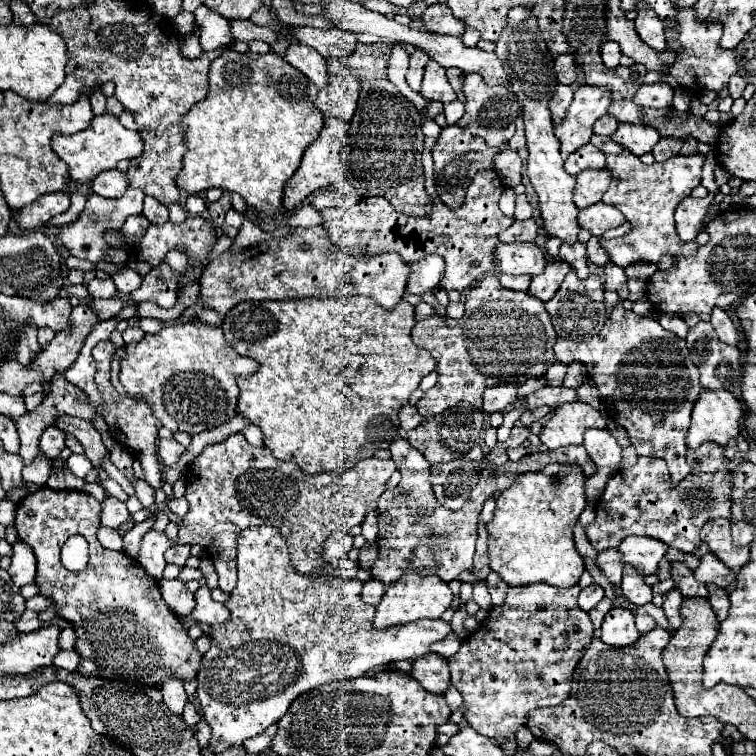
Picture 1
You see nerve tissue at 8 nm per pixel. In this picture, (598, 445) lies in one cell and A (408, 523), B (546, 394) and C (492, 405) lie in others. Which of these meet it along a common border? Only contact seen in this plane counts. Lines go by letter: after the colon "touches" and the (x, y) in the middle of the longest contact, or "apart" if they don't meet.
A: touches (589, 455)
B: apart
C: apart

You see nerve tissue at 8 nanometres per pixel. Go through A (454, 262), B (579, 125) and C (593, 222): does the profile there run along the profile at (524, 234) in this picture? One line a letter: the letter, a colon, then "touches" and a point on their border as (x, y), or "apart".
A: touches (503, 230)
B: apart
C: apart

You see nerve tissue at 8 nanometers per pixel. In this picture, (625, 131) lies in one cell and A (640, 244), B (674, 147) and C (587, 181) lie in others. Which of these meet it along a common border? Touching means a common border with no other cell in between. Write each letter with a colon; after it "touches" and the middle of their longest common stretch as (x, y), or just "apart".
A: touches (624, 147)
B: touches (655, 145)
C: apart

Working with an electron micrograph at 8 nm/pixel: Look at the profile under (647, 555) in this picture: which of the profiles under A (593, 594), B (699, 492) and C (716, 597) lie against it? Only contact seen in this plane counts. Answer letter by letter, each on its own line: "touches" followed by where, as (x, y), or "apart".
A: apart
B: touches (646, 536)
C: apart

